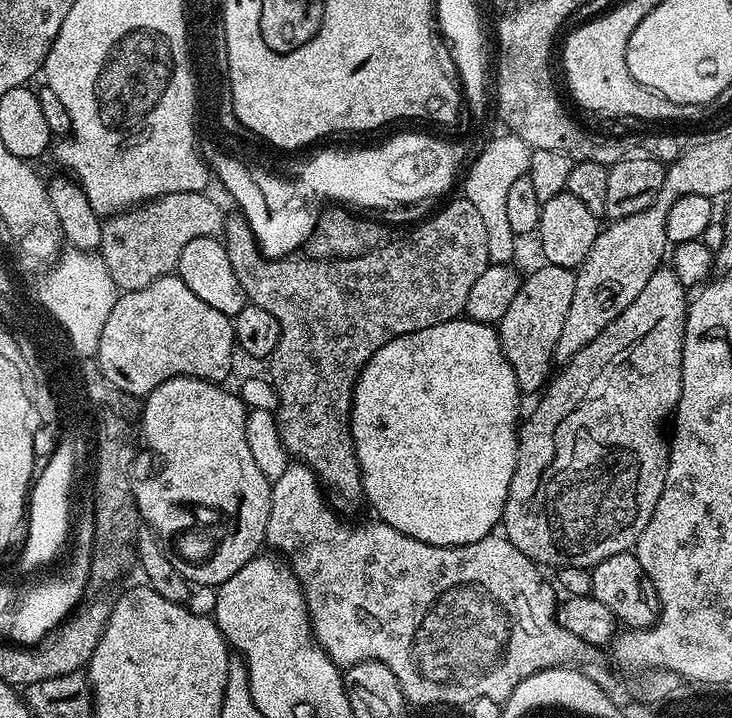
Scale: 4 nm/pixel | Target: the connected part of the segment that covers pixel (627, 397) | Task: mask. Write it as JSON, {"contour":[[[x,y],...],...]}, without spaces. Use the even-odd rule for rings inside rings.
{"contour":[[[661,266],[650,278],[650,282],[642,286],[642,294],[638,294],[638,298],[634,298],[634,302],[626,306],[626,310],[622,310],[622,314],[618,314],[618,318],[614,318],[614,322],[610,322],[610,326],[606,326],[606,330],[602,330],[602,334],[598,334],[598,338],[594,338],[590,346],[582,346],[582,350],[578,350],[578,354],[574,354],[574,358],[570,358],[568,363],[559,369],[560,373],[557,371],[551,377],[550,383],[539,397],[541,400],[537,402],[536,409],[529,416],[527,413],[523,417],[516,441],[516,469],[504,503],[502,532],[511,544],[522,550],[522,554],[526,554],[526,558],[533,560],[537,566],[549,564],[549,569],[552,570],[578,566],[591,570],[598,562],[606,562],[606,558],[611,558],[613,554],[635,549],[636,540],[642,534],[642,530],[646,530],[646,522],[650,522],[654,506],[658,506],[658,498],[664,489],[669,445],[666,439],[666,425],[673,419],[682,390],[684,323],[688,317],[690,303],[689,293],[684,292],[687,292],[686,286],[678,280],[672,267]]]}

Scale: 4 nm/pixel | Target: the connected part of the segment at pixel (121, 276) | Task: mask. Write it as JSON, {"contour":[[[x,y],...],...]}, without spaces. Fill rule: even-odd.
{"contour":[[[207,191],[171,192],[121,210],[103,221],[98,254],[121,293],[142,290],[142,286],[175,273],[182,249],[194,238],[219,237],[223,233],[226,213],[208,195]]]}

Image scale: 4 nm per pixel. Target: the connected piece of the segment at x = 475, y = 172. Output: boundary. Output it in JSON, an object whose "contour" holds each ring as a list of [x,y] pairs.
{"contour":[[[511,134],[496,136],[476,156],[468,177],[464,180],[463,199],[470,202],[470,206],[478,209],[482,223],[486,225],[486,246],[488,258],[493,264],[507,264],[516,252],[518,237],[510,230],[510,221],[506,214],[506,198],[510,194],[510,186],[518,182],[518,178],[529,175],[533,149],[528,147],[522,138]]]}

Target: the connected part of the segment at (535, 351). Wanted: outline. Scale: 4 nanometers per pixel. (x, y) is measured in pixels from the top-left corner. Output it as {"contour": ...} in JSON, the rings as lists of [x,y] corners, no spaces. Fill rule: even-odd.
{"contour":[[[547,262],[541,265],[537,272],[521,279],[518,294],[514,294],[514,302],[510,302],[498,325],[500,345],[514,370],[514,378],[521,393],[524,394],[536,391],[539,393],[549,383],[550,373],[554,368],[558,334],[562,334],[562,322],[566,322],[566,313],[570,311],[576,285],[573,269]]]}

